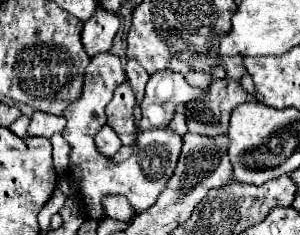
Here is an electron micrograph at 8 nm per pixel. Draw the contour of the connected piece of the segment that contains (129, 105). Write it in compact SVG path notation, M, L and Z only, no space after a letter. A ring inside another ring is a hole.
M124 81L124 85L120 85L114 91L114 99L108 103L106 107L106 115L108 115L108 125L118 133L128 133L130 127L134 127L134 103L136 103L136 95L134 89L130 87L128 81Z

